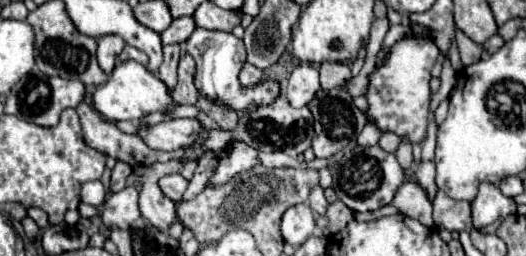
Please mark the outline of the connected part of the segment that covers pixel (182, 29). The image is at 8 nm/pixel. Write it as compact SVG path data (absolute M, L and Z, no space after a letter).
M181 16L175 18L167 30L161 32L163 44L183 44L187 40L187 36L191 36L191 32L195 30L195 22L191 16Z

